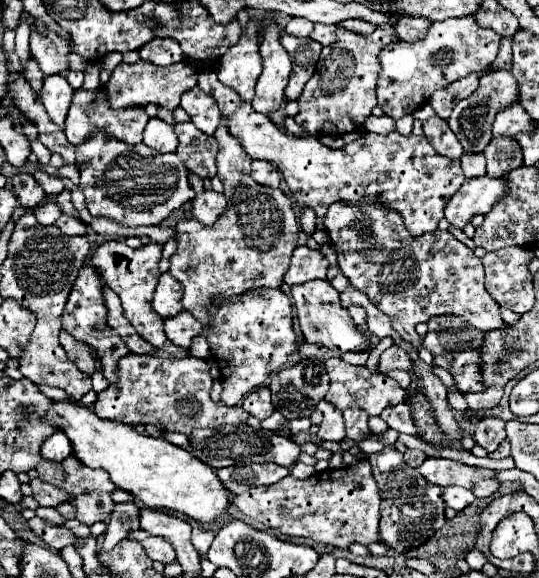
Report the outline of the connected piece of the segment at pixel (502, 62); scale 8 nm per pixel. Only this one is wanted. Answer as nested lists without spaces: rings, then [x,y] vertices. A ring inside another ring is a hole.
[[[502,37],[502,43],[500,43],[500,55],[496,57],[496,63],[492,63],[490,69],[508,69],[508,63],[510,63],[510,45],[512,45],[512,39],[510,37]]]

